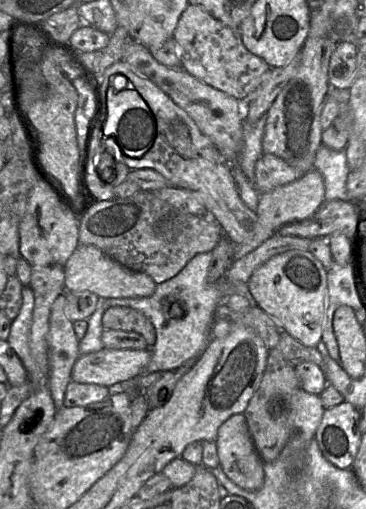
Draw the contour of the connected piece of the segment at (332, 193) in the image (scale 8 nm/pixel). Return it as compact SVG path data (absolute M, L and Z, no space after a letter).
M321 145L315 155L314 169L324 179L326 201L348 200L346 181L350 170L345 150L333 150Z

